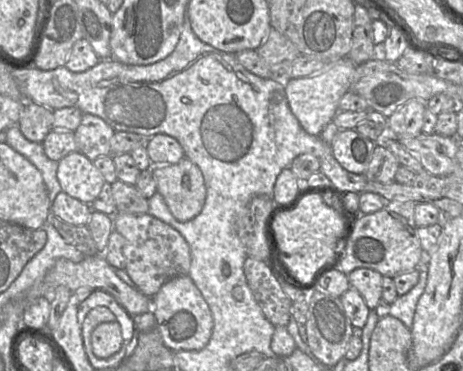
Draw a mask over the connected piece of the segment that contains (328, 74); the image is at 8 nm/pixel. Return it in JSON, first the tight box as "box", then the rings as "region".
{"box":[285,58,355,136],"region":[[[348,58],[328,61],[326,67],[308,77],[290,78],[285,83],[285,94],[291,112],[309,134],[319,136],[324,127],[333,121],[339,111],[341,97],[350,90],[355,64]]]}

